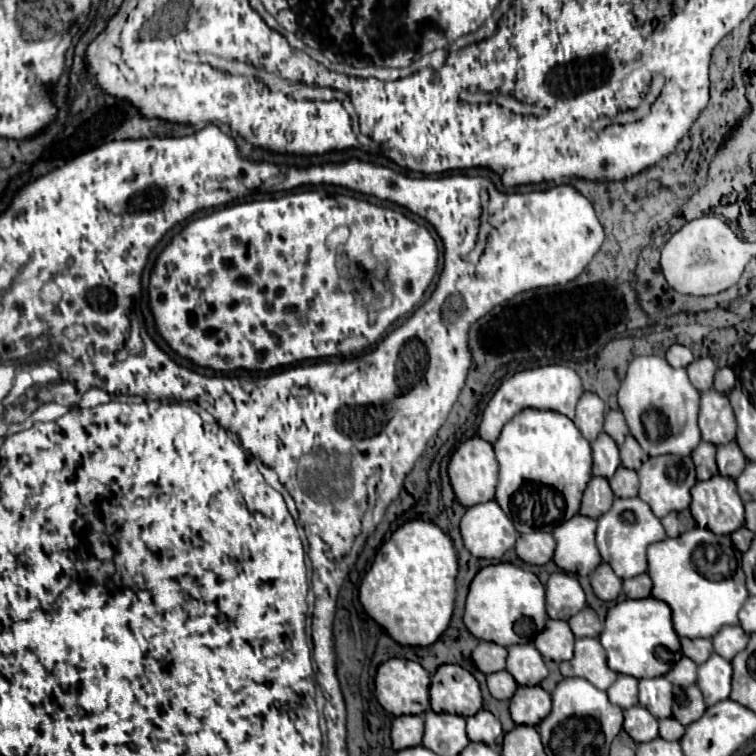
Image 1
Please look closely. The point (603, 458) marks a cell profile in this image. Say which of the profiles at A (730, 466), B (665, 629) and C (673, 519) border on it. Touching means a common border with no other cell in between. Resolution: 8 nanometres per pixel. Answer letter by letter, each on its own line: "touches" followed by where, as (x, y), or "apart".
A: apart
B: apart
C: apart

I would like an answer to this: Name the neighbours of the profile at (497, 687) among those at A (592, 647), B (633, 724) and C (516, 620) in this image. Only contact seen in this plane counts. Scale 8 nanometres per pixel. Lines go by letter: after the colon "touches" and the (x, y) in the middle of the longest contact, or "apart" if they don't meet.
A: apart
B: apart
C: apart

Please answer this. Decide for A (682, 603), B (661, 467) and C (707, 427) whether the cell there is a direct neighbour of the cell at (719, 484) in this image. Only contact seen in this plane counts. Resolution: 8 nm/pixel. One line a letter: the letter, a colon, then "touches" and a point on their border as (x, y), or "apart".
A: touches (707, 529)
B: touches (691, 495)
C: apart

